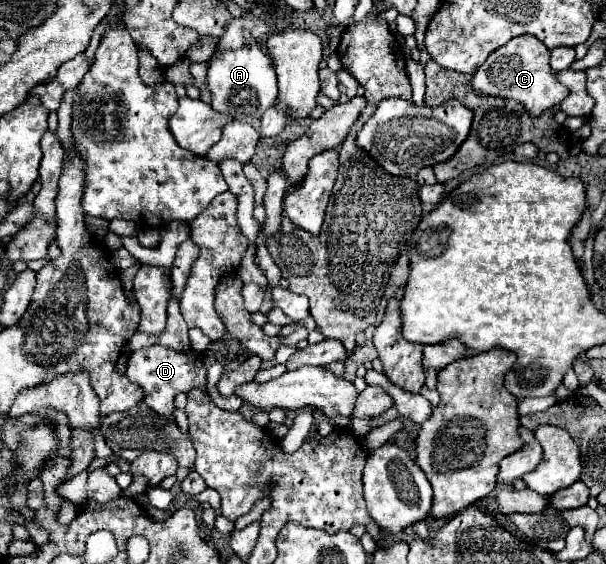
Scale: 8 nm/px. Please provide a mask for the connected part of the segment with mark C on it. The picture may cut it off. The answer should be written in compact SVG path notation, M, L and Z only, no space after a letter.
M528 34L514 38L496 52L492 52L472 76L472 86L478 92L490 96L518 100L532 116L538 116L552 106L558 106L568 94L566 86L556 80L556 72L550 68L550 50L536 36Z

